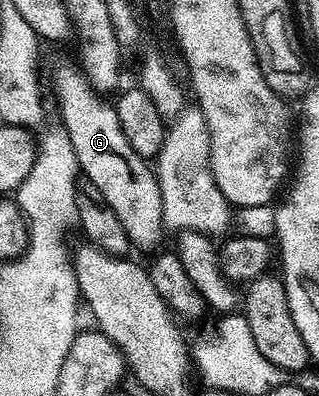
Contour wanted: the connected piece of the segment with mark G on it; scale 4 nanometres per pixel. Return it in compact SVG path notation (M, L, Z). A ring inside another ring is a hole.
M74 65L63 67L53 84L57 92L57 106L65 121L63 134L71 140L80 173L91 180L99 192L103 192L103 200L107 200L111 212L119 216L119 224L123 224L123 232L127 232L130 247L155 249L167 233L163 196L154 167L141 158L131 144L127 144L127 136L123 136L123 128L119 128L116 105L109 103L108 106Z

